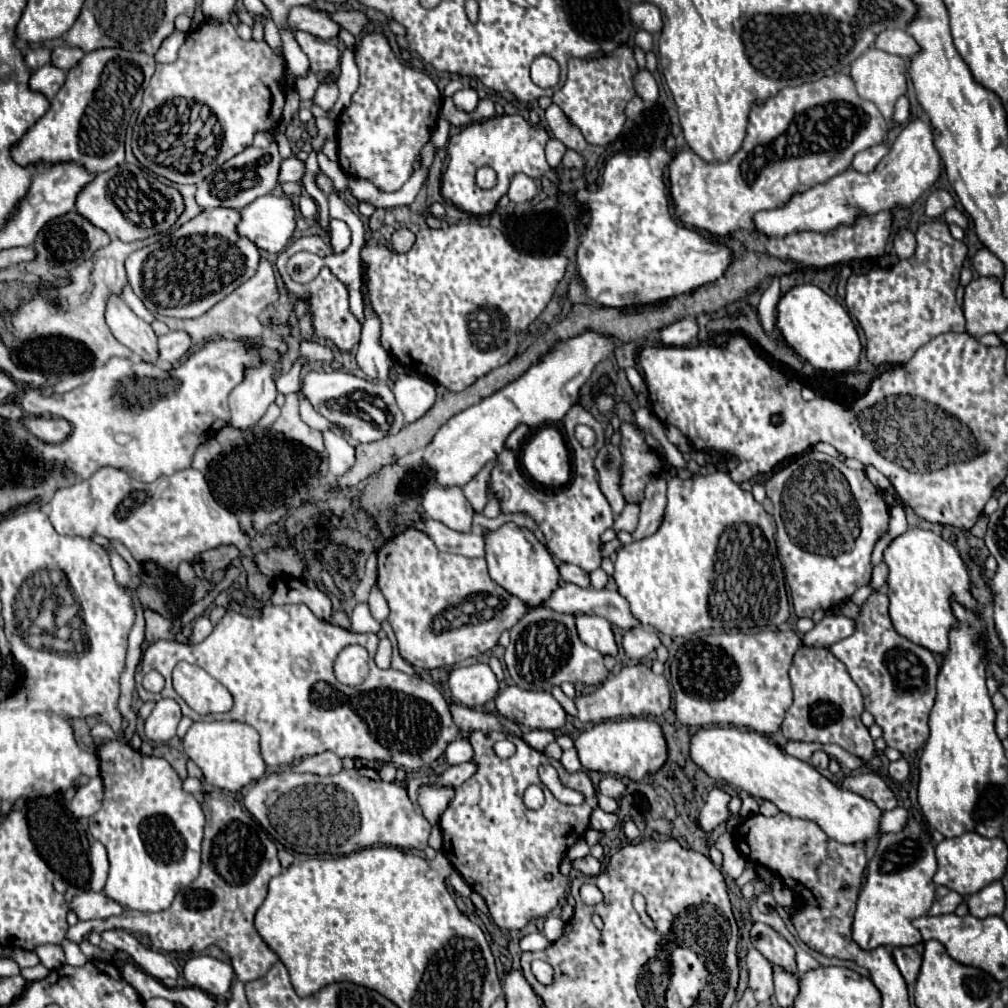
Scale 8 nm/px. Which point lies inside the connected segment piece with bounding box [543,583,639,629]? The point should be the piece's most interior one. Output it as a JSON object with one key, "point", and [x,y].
{"point":[567,598]}

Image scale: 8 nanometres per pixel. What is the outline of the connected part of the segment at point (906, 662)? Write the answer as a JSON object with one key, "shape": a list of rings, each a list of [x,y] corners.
{"shape":[[[875,591],[857,617],[857,631],[843,641],[837,641],[829,651],[845,663],[851,679],[863,693],[865,709],[883,729],[883,739],[889,747],[905,753],[917,751],[929,739],[929,711],[935,703],[937,661],[935,655],[899,635],[889,619],[887,595]]]}

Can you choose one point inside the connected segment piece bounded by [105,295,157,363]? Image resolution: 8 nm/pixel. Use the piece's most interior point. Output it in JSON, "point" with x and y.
{"point":[132,331]}

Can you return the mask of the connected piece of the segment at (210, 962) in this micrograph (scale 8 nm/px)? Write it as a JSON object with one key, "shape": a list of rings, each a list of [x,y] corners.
{"shape":[[[197,955],[197,957],[189,957],[185,961],[183,977],[189,985],[193,985],[213,997],[219,997],[219,995],[229,993],[231,981],[233,981],[233,969],[229,963],[217,961],[207,955]]]}

